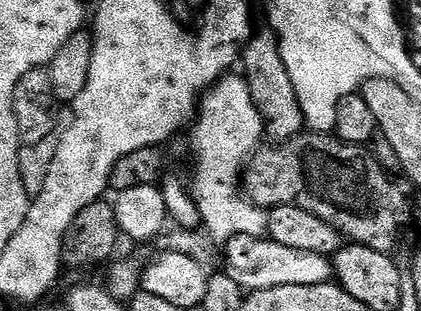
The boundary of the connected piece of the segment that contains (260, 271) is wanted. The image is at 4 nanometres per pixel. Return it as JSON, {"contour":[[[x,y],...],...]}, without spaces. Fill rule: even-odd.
{"contour":[[[237,234],[225,244],[227,265],[225,271],[237,286],[248,293],[257,290],[269,290],[273,286],[317,286],[328,283],[333,276],[333,264],[328,257],[313,254],[309,250],[295,250],[290,246],[281,246],[281,242],[270,238],[250,237],[249,234]]]}

